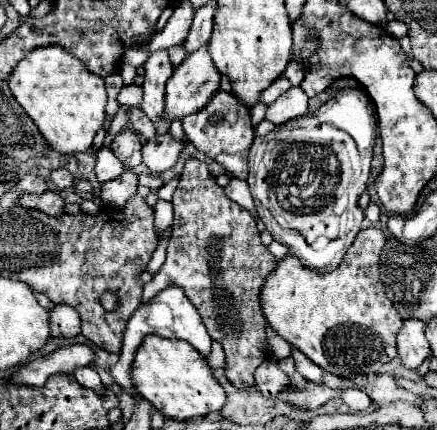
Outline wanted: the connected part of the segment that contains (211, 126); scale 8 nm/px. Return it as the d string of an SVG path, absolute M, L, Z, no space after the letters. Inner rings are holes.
M218 91L202 111L186 115L182 121L188 141L194 143L198 151L220 163L228 175L236 179L248 177L248 149L254 139L254 131L250 125L250 109L238 103L232 93Z

